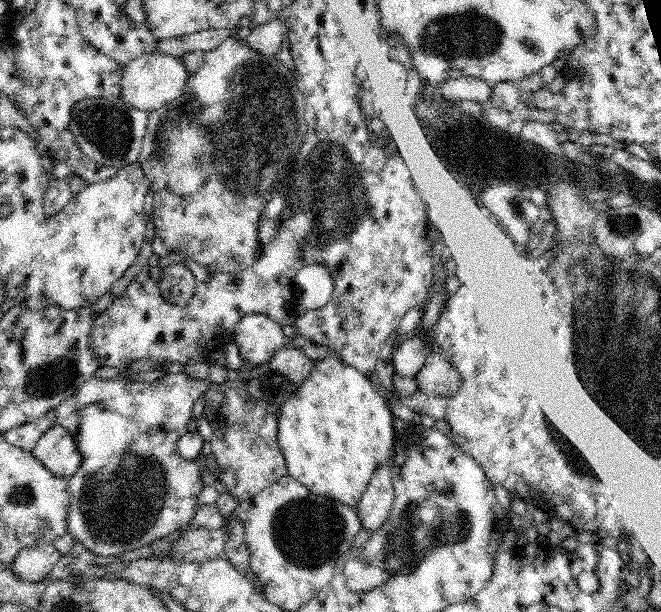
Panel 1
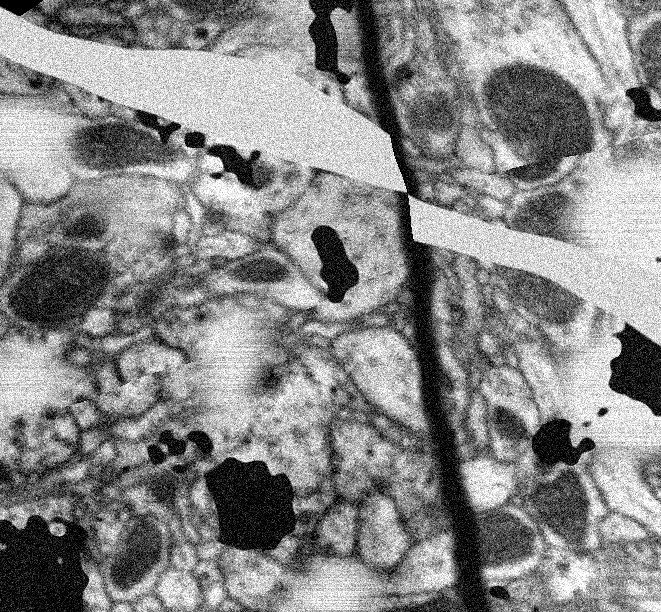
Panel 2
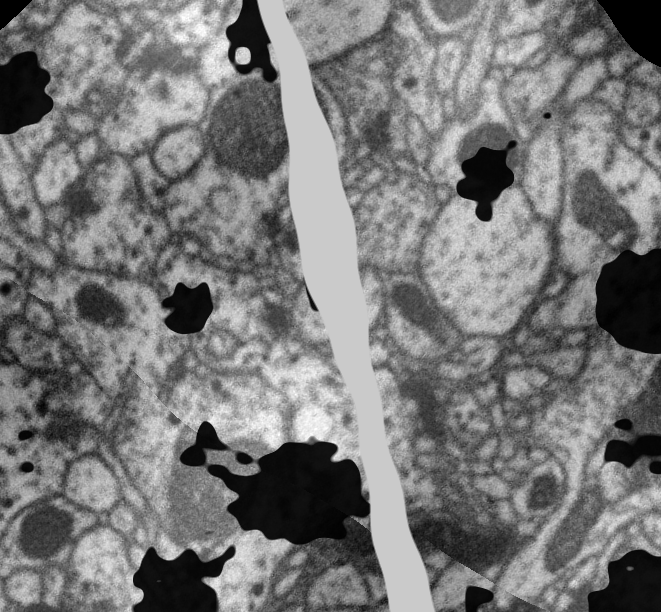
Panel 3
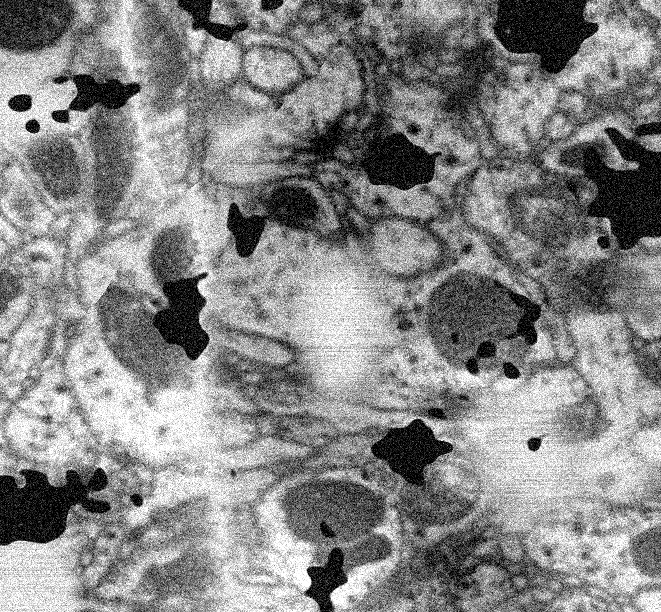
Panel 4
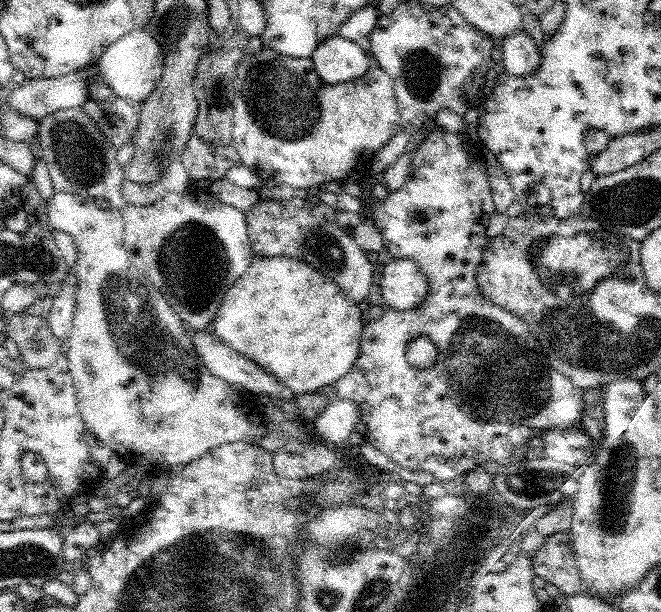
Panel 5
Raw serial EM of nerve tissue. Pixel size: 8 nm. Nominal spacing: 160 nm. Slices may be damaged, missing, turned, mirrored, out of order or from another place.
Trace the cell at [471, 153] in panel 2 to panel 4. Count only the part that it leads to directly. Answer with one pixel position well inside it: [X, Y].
[309, 431]

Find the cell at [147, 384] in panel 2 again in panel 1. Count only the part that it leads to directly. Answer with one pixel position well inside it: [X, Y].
[58, 451]

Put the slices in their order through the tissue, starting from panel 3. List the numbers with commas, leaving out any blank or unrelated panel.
3, 1, 5, 4, 2

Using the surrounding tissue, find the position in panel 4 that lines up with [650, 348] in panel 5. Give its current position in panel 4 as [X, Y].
[634, 294]

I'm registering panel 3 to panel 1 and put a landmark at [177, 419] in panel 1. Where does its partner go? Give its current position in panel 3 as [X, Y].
[265, 222]

